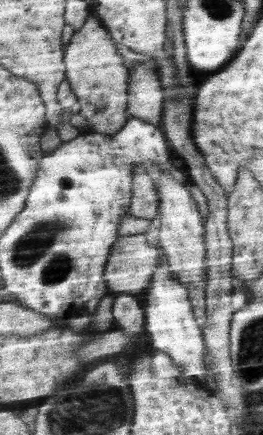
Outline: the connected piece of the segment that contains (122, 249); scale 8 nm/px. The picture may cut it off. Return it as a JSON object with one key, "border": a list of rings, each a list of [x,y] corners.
{"border":[[[148,234],[125,236],[115,243],[114,253],[111,254],[110,265],[107,266],[106,278],[110,284],[111,294],[144,295],[153,287],[155,271],[164,261],[161,244],[152,243]]]}

